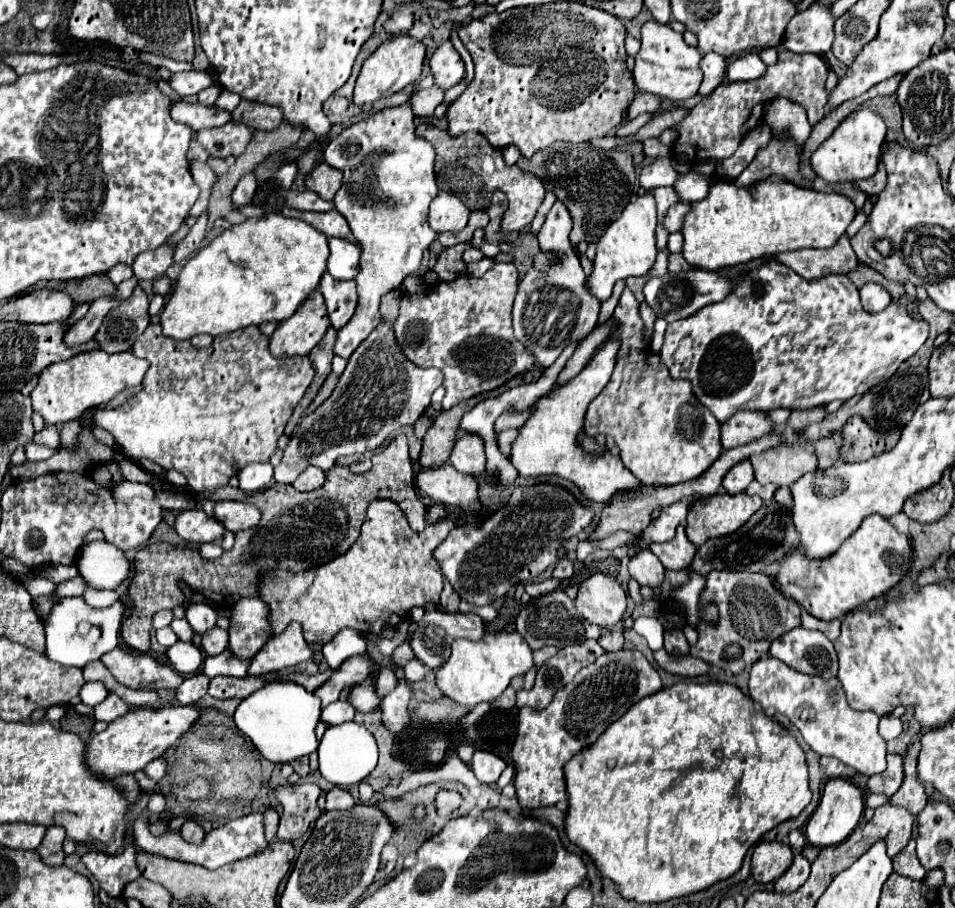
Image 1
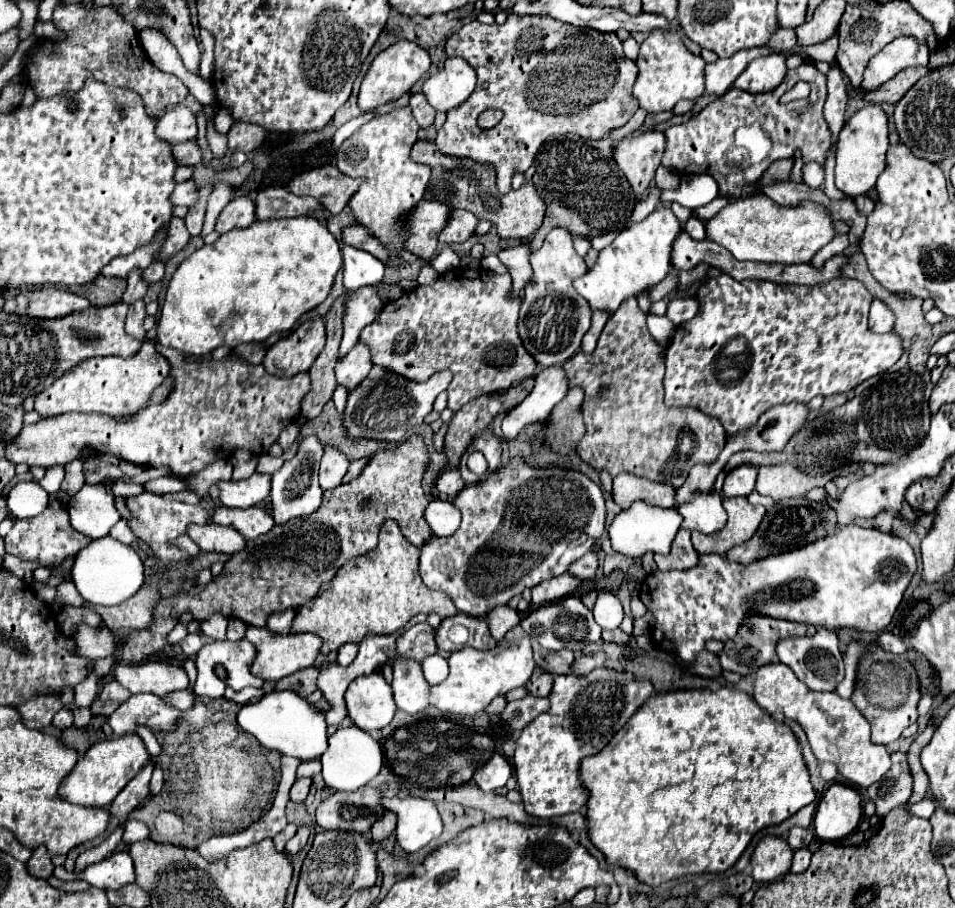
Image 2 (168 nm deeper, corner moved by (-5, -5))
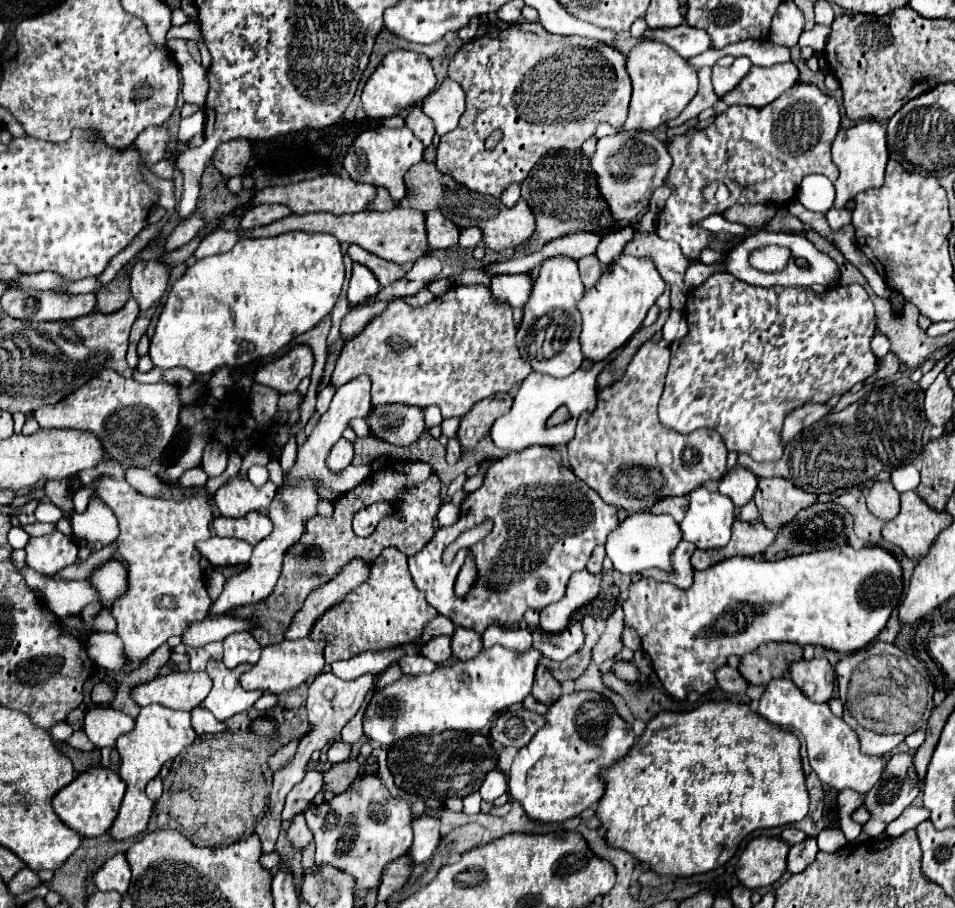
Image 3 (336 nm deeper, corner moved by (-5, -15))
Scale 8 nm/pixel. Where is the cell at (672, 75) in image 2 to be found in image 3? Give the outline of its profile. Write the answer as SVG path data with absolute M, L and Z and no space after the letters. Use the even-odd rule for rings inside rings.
M639 42L627 56L627 72L633 80L633 96L629 104L629 118L623 130L653 130L667 120L677 118L699 88L697 70L661 42Z

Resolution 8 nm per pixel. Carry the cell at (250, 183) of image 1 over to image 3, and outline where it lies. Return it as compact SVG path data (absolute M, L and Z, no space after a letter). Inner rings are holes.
M219 228L219 230L215 230L211 236L207 236L199 244L199 248L195 252L195 258L205 258L205 256L229 252L241 238L243 238L241 230L225 230L225 228Z

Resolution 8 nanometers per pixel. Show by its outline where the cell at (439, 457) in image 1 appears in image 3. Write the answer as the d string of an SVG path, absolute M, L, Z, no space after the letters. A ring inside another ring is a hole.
M497 394L495 398L483 398L479 400L463 418L461 418L461 426L457 432L457 440L461 442L463 448L473 450L479 444L479 438L483 440L493 422L497 420L497 416L503 416L511 410L513 406L513 394Z

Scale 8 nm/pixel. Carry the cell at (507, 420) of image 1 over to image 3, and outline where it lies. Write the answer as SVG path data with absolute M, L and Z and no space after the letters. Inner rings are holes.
M647 340L631 358L623 376L613 384L597 390L595 410L583 412L577 422L575 438L567 444L571 470L581 478L589 488L593 488L603 500L617 508L631 512L643 512L657 500L665 496L687 496L693 488L721 478L727 468L727 448L721 436L709 428L693 430L689 434L679 434L671 428L665 428L657 418L657 402L663 392L665 376L669 368L669 344L665 340L653 342Z

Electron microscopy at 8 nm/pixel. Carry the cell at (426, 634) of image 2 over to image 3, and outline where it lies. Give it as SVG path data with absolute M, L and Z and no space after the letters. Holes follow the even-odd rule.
M449 636L431 638L427 644L421 646L421 656L429 658L435 664L447 662L451 658L451 638Z

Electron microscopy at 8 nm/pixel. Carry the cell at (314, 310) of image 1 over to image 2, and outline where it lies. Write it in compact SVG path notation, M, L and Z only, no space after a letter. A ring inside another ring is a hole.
M315 318L303 322L289 336L273 344L263 358L263 366L273 376L295 376L299 372L309 370L313 358L317 358L323 346L325 346L325 320Z

